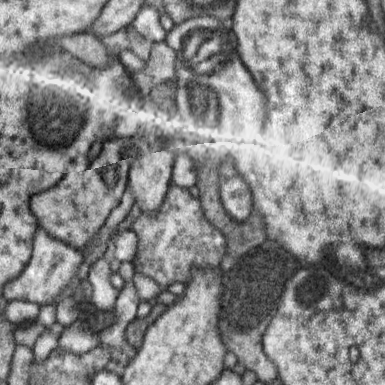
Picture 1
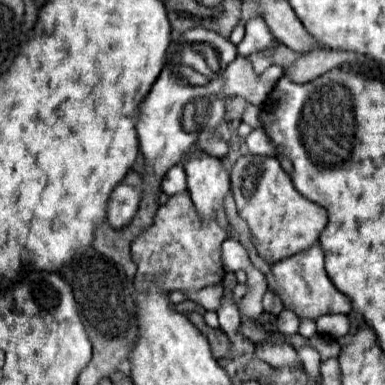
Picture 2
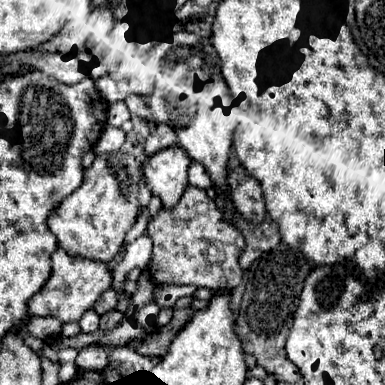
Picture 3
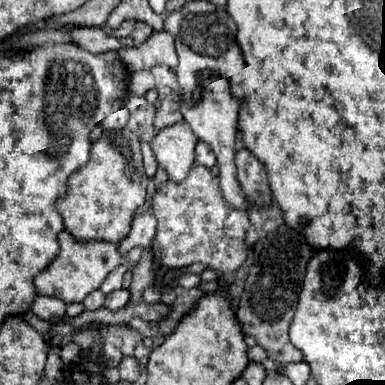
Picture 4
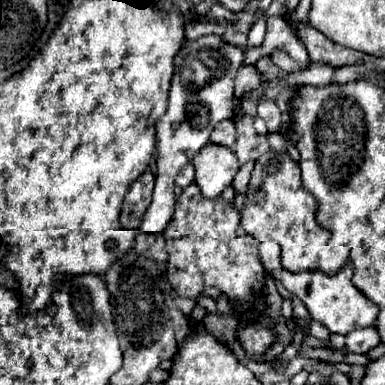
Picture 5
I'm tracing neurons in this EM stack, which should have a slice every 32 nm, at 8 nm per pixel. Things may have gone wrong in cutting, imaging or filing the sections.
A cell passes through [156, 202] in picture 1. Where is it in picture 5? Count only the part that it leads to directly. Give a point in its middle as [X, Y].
[216, 167]

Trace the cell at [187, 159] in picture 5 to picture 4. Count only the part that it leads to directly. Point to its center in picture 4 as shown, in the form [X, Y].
[211, 65]

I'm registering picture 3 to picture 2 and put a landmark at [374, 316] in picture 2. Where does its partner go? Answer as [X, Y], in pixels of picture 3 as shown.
[3, 318]

